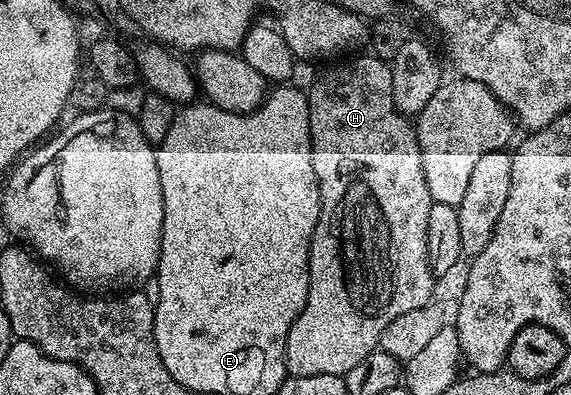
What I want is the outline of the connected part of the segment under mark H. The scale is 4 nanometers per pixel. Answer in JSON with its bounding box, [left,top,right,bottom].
[284,55,437,377]

